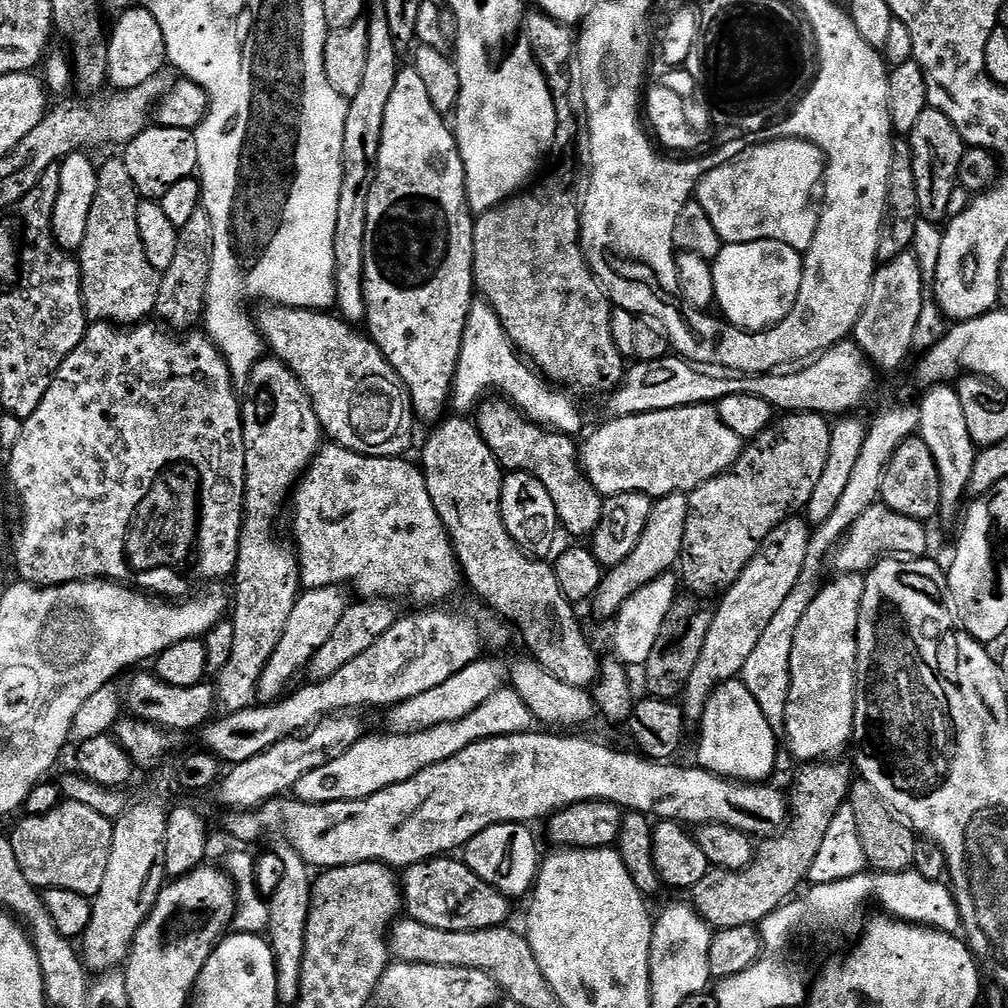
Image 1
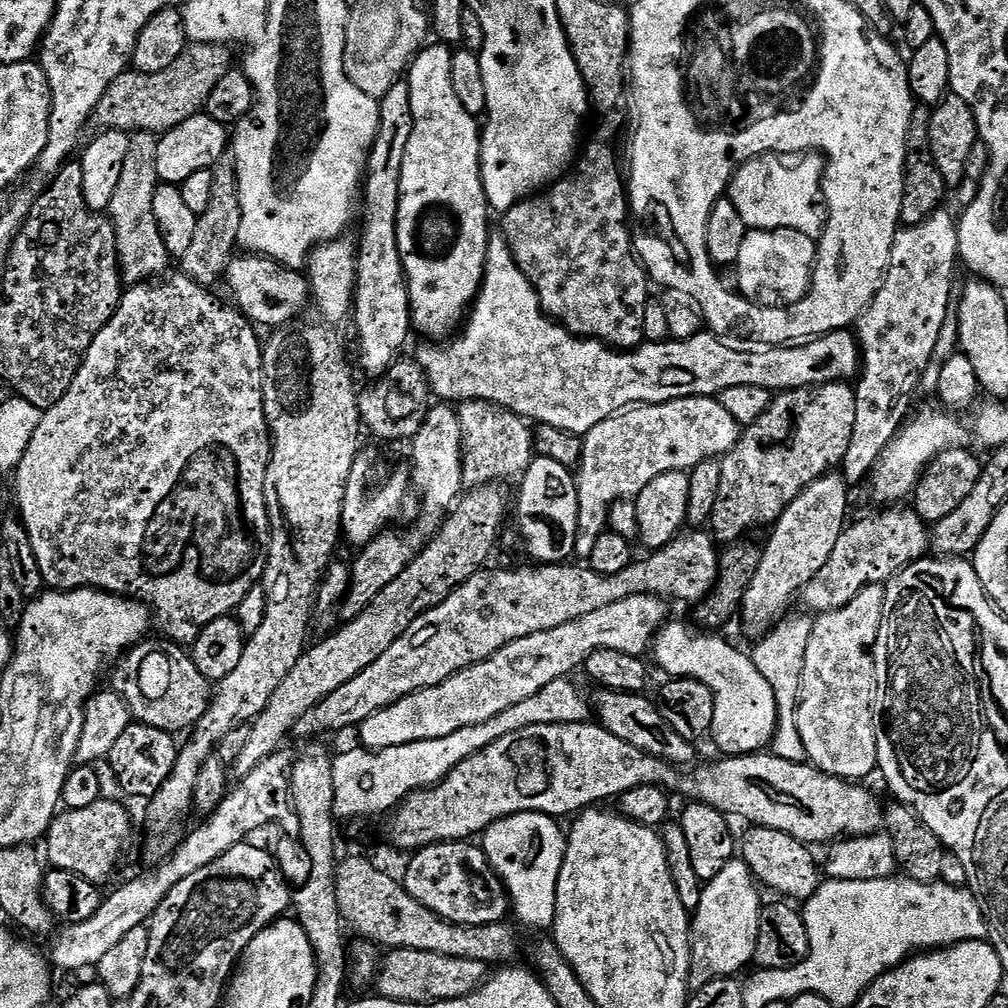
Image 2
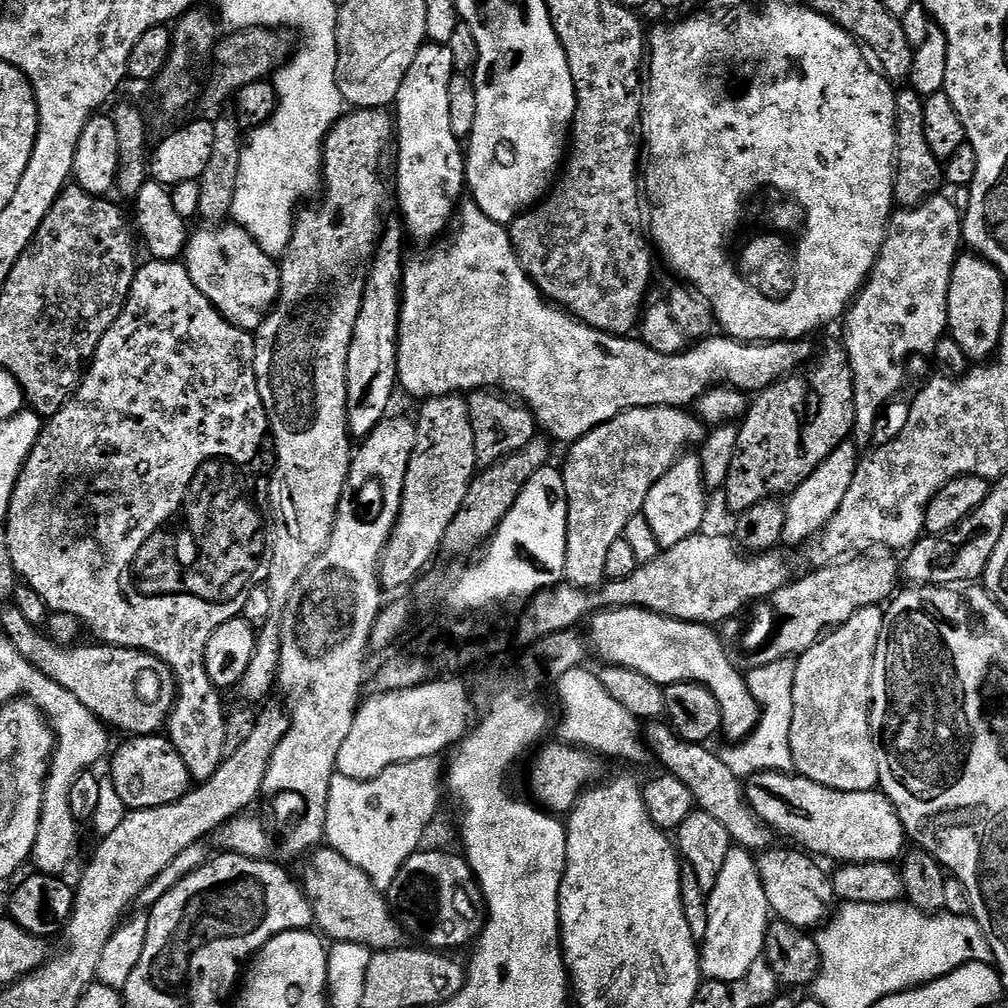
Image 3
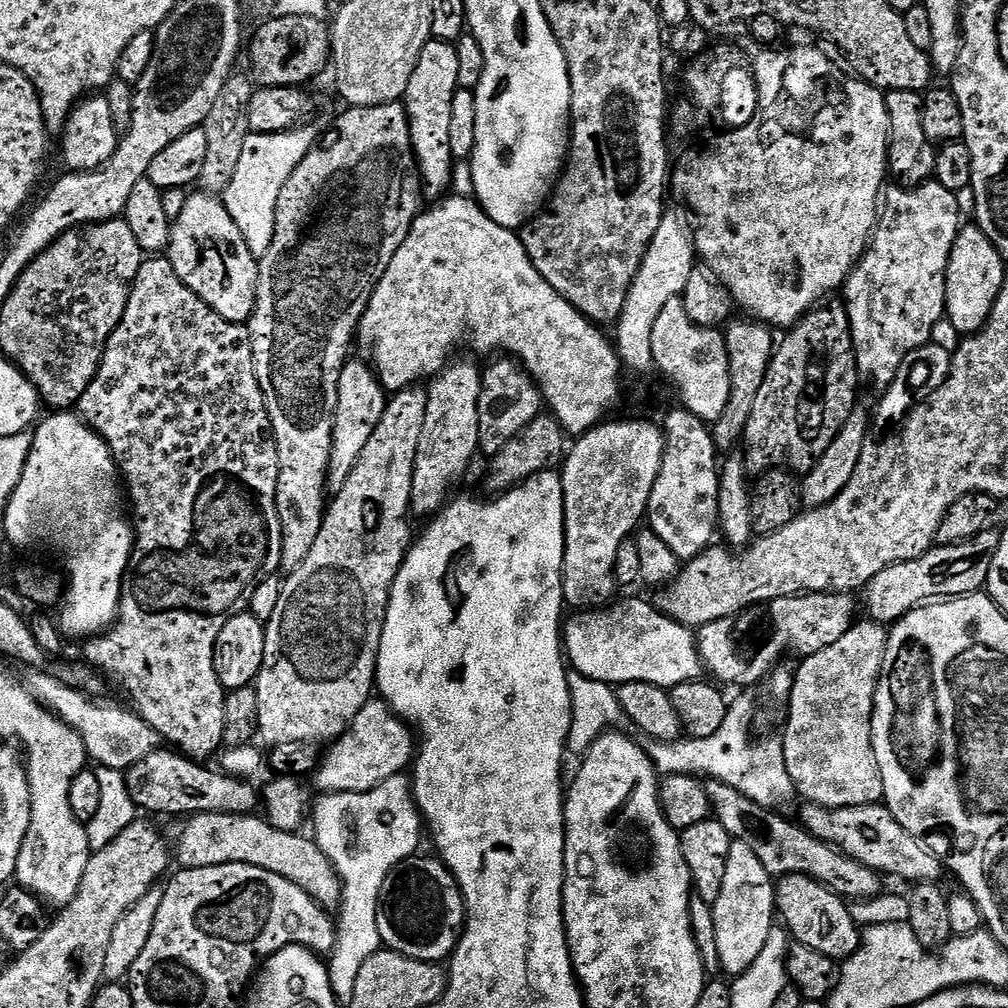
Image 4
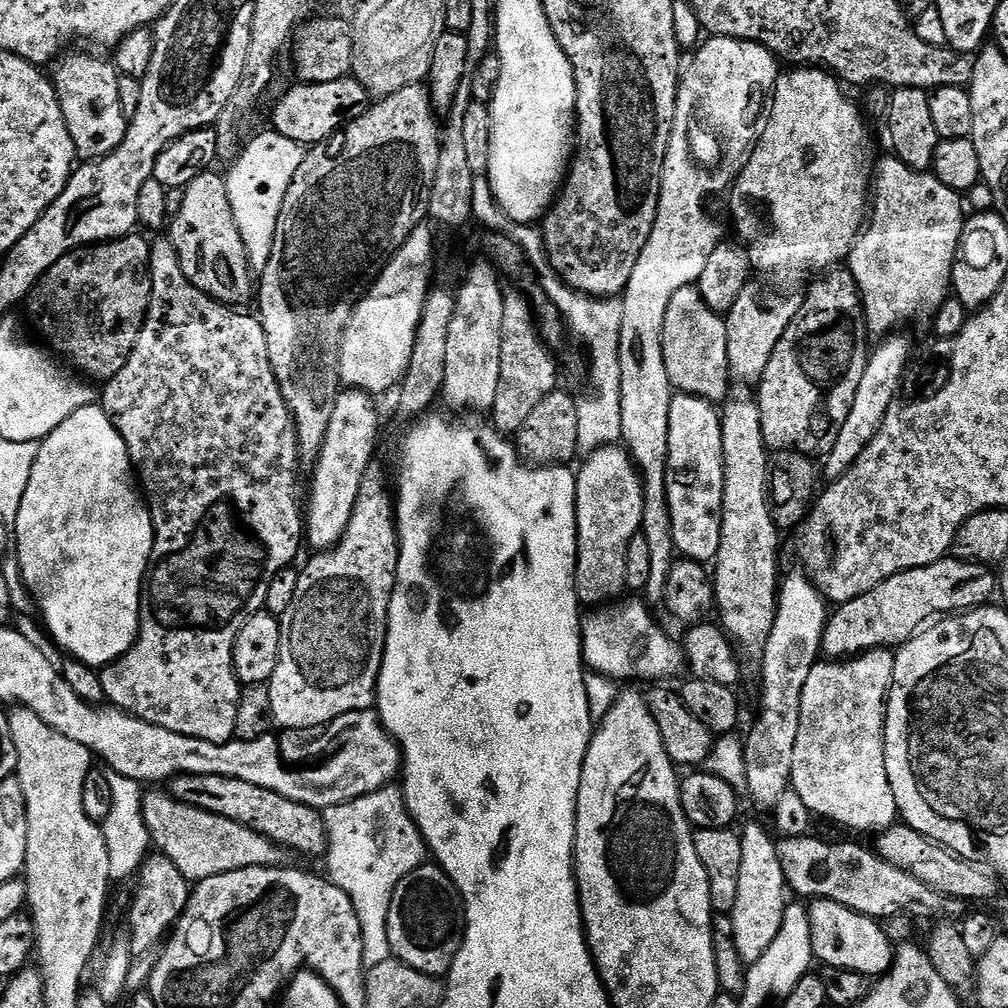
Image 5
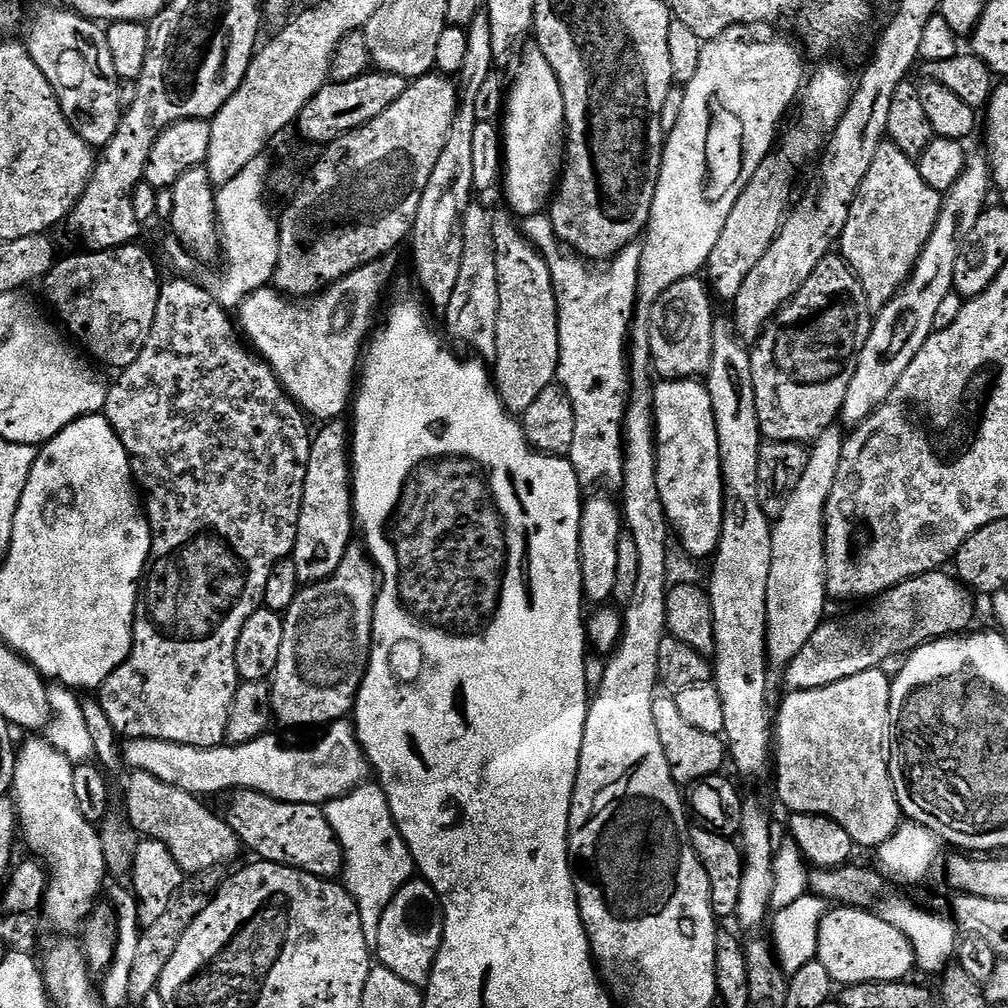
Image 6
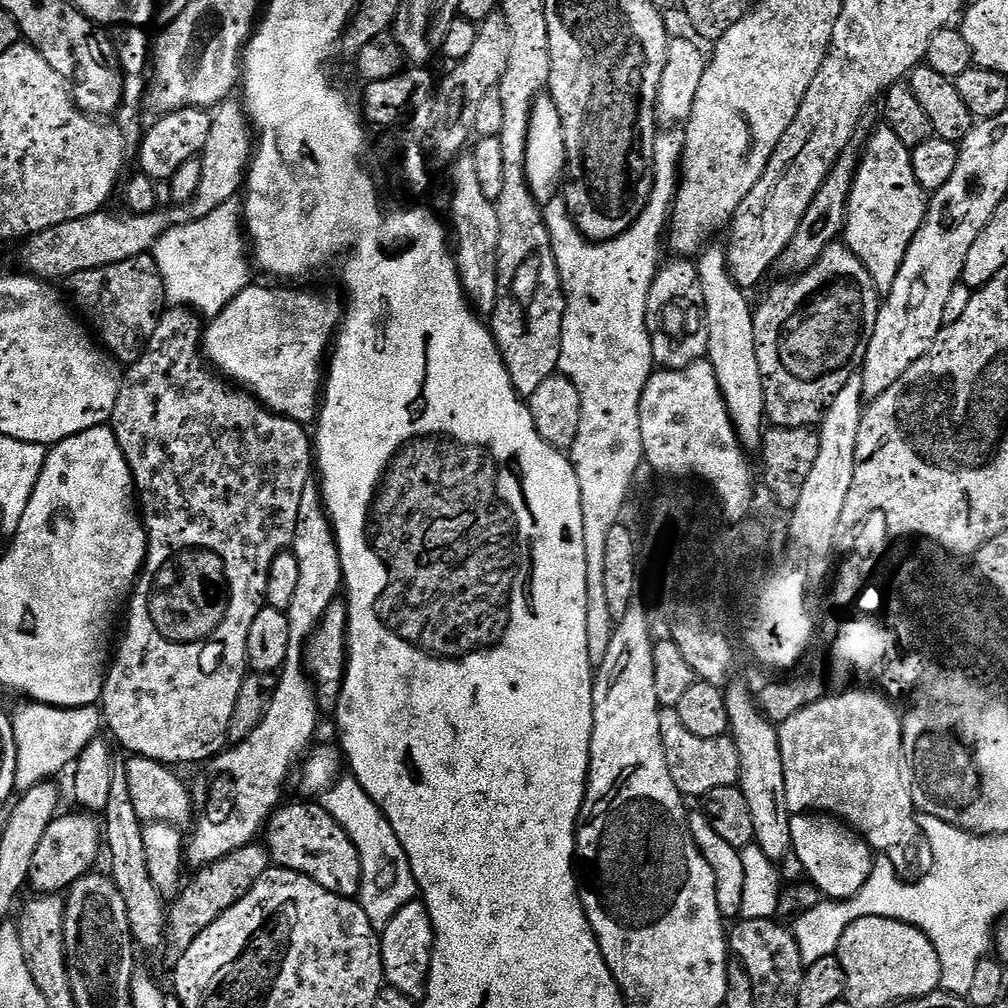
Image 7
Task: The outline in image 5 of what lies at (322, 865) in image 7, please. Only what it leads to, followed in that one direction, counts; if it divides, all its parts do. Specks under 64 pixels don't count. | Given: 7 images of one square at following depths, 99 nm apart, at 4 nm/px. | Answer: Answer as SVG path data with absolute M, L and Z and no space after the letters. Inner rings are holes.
M173 776L170 780L170 794L178 802L218 814L262 834L289 853L301 852L312 856L322 848L322 816L317 809L282 798L262 786L242 782L238 778L225 776Z

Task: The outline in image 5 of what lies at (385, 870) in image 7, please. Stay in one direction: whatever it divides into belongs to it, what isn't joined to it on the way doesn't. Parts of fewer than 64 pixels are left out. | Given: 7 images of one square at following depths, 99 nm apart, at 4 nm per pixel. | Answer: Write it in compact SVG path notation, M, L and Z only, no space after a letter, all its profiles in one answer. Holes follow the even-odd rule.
M392 790L371 792L369 796L347 800L322 812L326 852L328 848L326 876L352 903L362 944L358 940L351 944L350 950L358 954L362 948L362 960L368 966L393 959L386 938L386 914L392 888L426 860L424 838L409 816L405 801L388 791Z

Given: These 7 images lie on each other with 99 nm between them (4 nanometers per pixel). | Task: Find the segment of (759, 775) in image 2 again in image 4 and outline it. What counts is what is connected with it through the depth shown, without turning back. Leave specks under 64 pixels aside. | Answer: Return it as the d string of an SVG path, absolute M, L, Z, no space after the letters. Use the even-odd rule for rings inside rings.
M808 802L803 806L805 808L798 815L798 820L804 829L824 844L832 845L885 877L901 876L904 880L912 880L911 882L936 882L941 879L940 875L945 875L946 869L940 859L926 847L919 836L905 830L883 803L824 808L821 804Z

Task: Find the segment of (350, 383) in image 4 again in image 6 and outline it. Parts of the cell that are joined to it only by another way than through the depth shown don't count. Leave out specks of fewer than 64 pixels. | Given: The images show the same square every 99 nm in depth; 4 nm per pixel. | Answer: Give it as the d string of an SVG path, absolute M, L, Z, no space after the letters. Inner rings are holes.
M340 418L325 423L321 428L324 429L312 436L296 545L292 548L290 557L297 564L298 580L305 585L325 580L332 574L353 543L352 532L354 536L350 428Z

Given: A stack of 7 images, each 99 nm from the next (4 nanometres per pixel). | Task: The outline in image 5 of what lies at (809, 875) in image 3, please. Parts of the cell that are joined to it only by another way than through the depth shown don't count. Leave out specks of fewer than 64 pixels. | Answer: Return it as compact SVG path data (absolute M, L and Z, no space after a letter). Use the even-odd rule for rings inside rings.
M813 899L811 903L807 905L807 916L808 916L808 924L809 924L809 934L812 936L812 954L813 957L817 961L821 960L821 965L827 966L829 968L841 968L842 970L846 971L854 971L857 972L863 978L878 978L882 976L885 972L888 971L888 967L892 964L892 957L894 955L894 944L891 940L888 939L888 933L885 931L883 927L880 928L875 919L871 916L863 916L862 914L858 914L854 910L850 910L846 906L842 906L838 902L830 902L829 900L815 900Z

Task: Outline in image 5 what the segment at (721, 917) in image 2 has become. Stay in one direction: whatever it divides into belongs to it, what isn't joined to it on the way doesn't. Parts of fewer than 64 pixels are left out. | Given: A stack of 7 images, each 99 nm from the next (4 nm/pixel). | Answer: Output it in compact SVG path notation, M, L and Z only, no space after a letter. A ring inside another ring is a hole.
M748 824L744 832L739 833L741 862L737 876L738 888L730 913L730 919L732 919L730 938L738 954L746 962L756 961L774 941L774 936L778 934L782 924L786 905L786 898L784 898L786 885L780 859L776 854L777 843L772 840L773 833L769 832L760 824Z

